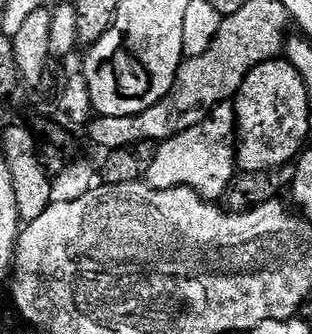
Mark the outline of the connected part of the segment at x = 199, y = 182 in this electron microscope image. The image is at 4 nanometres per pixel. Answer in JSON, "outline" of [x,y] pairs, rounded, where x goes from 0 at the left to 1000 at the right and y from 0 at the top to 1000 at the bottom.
{"outline":[[[753,311],[702,314],[647,368],[500,434],[494,488],[474,503],[471,551],[497,566],[596,560],[660,602],[702,605],[724,560],[737,560],[763,527],[763,458],[750,443],[760,398]]]}

